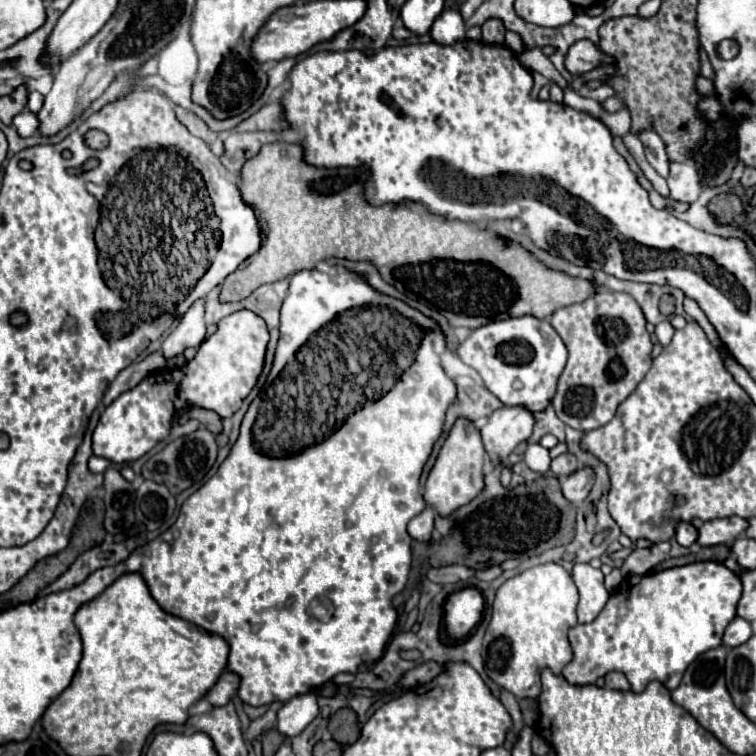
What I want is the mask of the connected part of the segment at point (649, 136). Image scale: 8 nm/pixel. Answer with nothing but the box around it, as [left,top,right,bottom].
[638,131,670,179]

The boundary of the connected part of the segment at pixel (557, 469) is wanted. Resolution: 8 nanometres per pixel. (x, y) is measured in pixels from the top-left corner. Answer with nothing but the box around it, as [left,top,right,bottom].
[550,453,578,477]

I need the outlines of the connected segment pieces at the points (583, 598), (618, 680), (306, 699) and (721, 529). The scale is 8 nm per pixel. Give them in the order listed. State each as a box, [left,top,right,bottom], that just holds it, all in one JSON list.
[[572,563,610,623],[604,671,630,691],[276,693,318,737],[698,517,748,547]]

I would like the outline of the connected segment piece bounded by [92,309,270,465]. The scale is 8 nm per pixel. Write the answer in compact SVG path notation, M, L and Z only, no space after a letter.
M242 309L224 317L218 323L218 331L202 341L196 357L186 361L184 367L148 375L138 387L124 391L104 409L92 435L94 455L104 457L114 465L140 459L170 435L174 411L182 411L188 405L216 411L222 419L232 417L262 373L268 339L270 335L264 319L252 311Z

